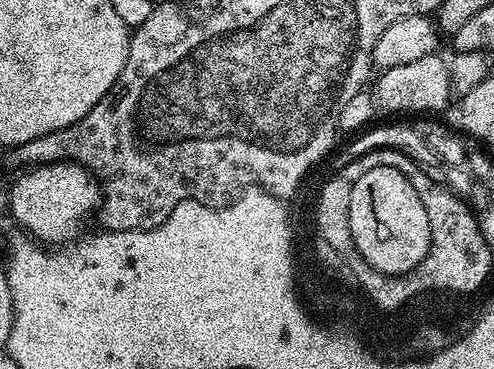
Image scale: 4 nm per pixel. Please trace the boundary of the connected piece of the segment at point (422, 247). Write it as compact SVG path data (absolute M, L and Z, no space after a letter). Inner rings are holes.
M375 169L375 173L366 173L363 181L355 184L355 197L349 199L349 231L355 244L355 253L363 256L363 265L389 277L412 273L421 259L425 259L431 246L429 215L425 215L421 195L417 195L405 175L398 171L391 173L391 169Z

